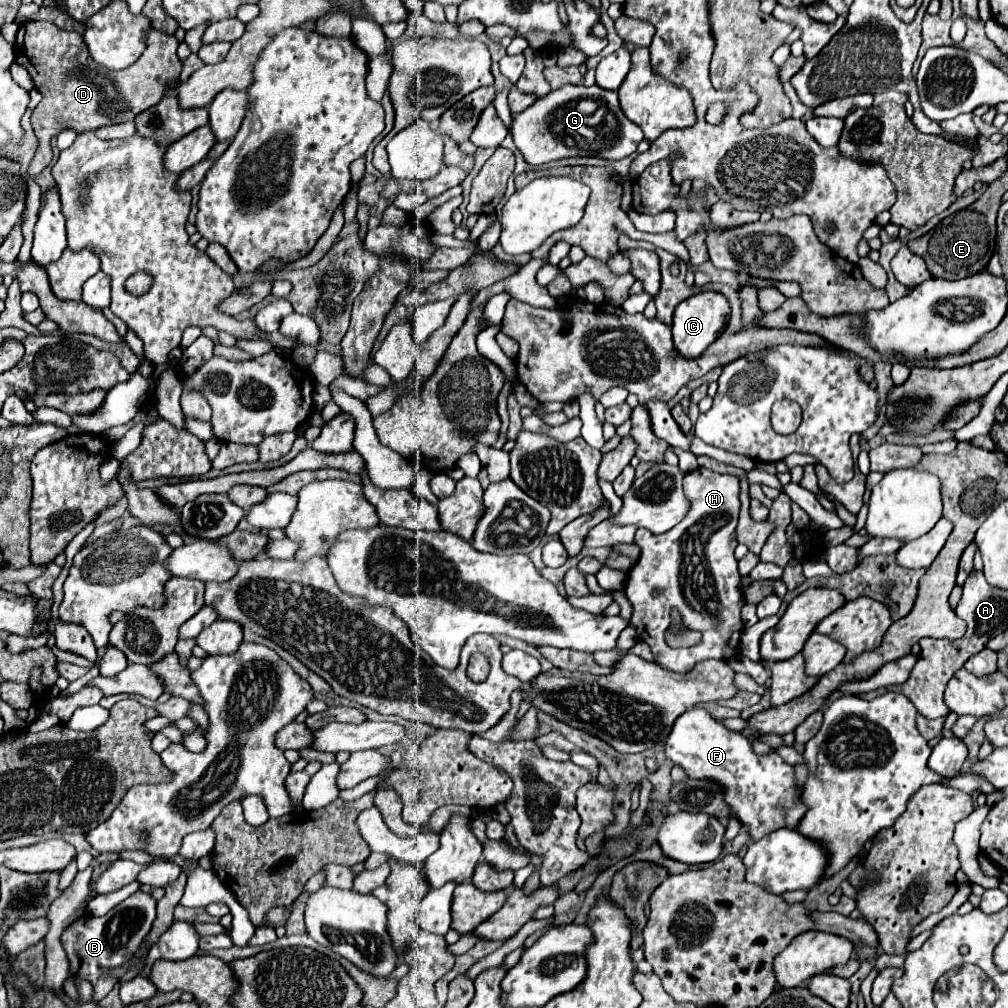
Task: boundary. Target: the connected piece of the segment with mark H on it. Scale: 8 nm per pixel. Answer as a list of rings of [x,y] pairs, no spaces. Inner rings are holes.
[[[697,467],[685,475],[683,491],[691,503],[683,521],[661,535],[637,529],[635,543],[641,547],[641,557],[629,569],[625,583],[627,599],[633,605],[631,625],[637,629],[637,637],[647,641],[655,655],[655,663],[675,673],[685,673],[705,659],[727,661],[735,657],[743,633],[741,607],[745,605],[741,575],[733,555],[737,547],[735,525],[741,505],[739,479],[735,475],[721,475]],[[673,607],[679,609],[685,627],[703,633],[703,639],[697,645],[675,649],[665,643],[665,631],[671,625]],[[729,641],[731,645],[727,645]]]

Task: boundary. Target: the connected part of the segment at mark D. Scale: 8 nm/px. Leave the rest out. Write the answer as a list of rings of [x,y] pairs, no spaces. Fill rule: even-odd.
[[[27,21],[19,27],[17,41],[15,41],[17,63],[29,71],[35,83],[35,89],[39,89],[43,95],[41,103],[33,109],[33,117],[31,117],[35,135],[39,139],[39,149],[25,173],[27,201],[25,201],[23,223],[21,223],[25,241],[17,257],[19,261],[31,259],[33,227],[37,223],[37,213],[41,209],[41,187],[35,181],[35,177],[51,161],[49,139],[55,137],[65,127],[71,127],[77,133],[83,133],[83,131],[95,131],[97,127],[111,125],[111,123],[133,121],[141,111],[159,103],[169,93],[171,89],[169,85],[173,81],[179,81],[179,75],[183,69],[183,63],[177,57],[179,41],[173,35],[167,35],[149,27],[145,31],[145,43],[147,47],[143,55],[131,67],[121,71],[109,71],[101,67],[97,61],[93,61],[83,41],[83,35],[75,31],[59,29],[57,25],[47,21]]]

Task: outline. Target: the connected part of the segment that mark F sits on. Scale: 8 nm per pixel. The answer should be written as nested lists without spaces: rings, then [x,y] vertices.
[[[693,707],[677,717],[665,741],[667,757],[681,765],[693,779],[713,779],[725,787],[727,803],[743,825],[751,827],[751,839],[757,841],[779,827],[795,827],[805,809],[799,801],[799,791],[793,781],[793,767],[775,751],[759,757],[751,749],[751,741],[729,731],[705,709]]]

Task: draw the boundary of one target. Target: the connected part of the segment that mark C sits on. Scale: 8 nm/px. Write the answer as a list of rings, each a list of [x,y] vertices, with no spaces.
[[[705,291],[705,293],[697,293],[685,301],[681,301],[675,309],[673,315],[673,343],[675,349],[681,357],[689,359],[689,357],[699,357],[727,327],[727,319],[729,319],[729,303],[721,293],[713,293],[713,291]]]

